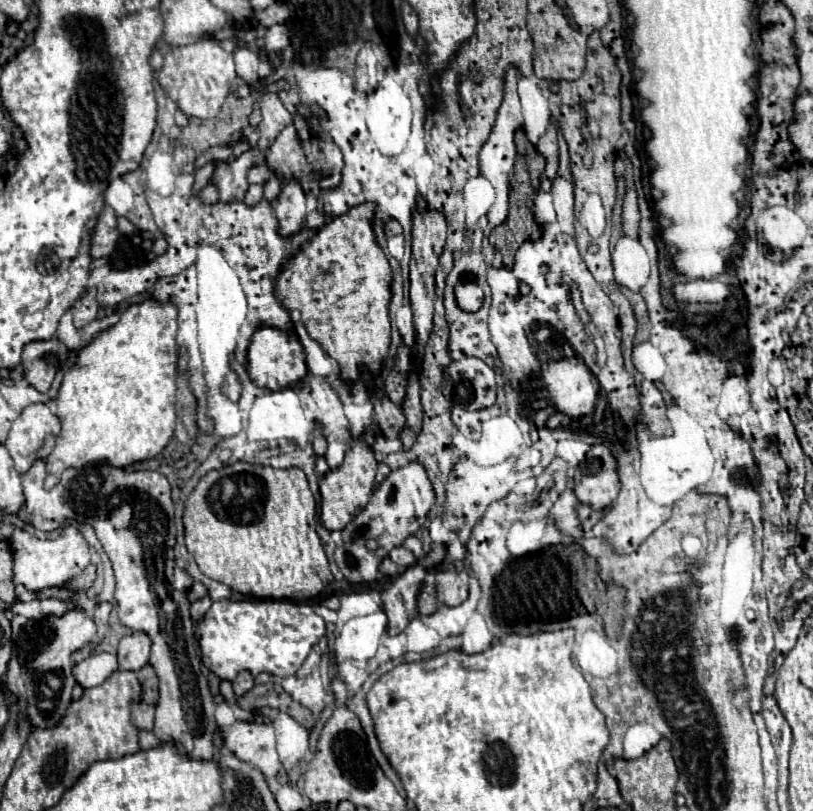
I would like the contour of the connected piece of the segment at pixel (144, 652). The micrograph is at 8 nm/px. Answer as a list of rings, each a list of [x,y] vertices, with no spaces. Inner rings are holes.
[[[135,632],[119,642],[119,670],[139,670],[149,662],[151,638],[145,632]]]

